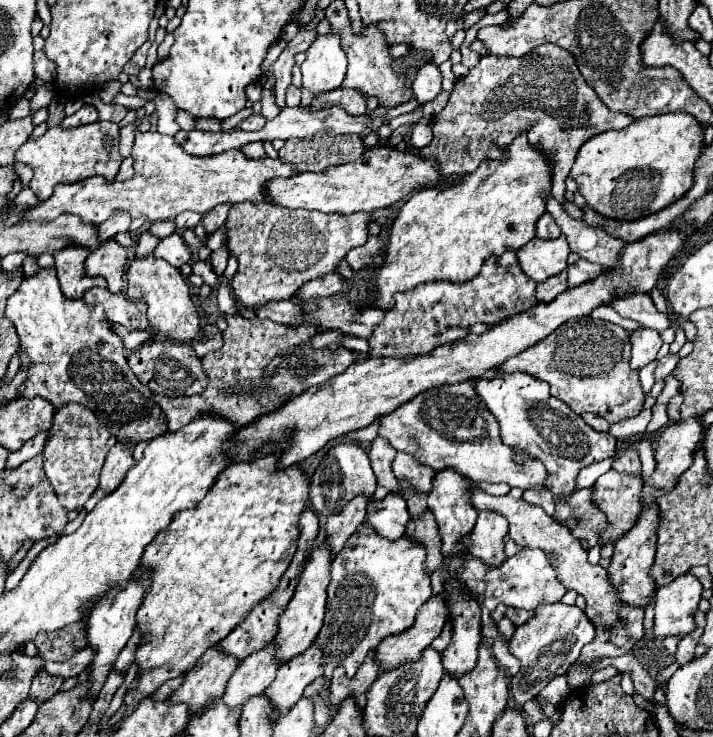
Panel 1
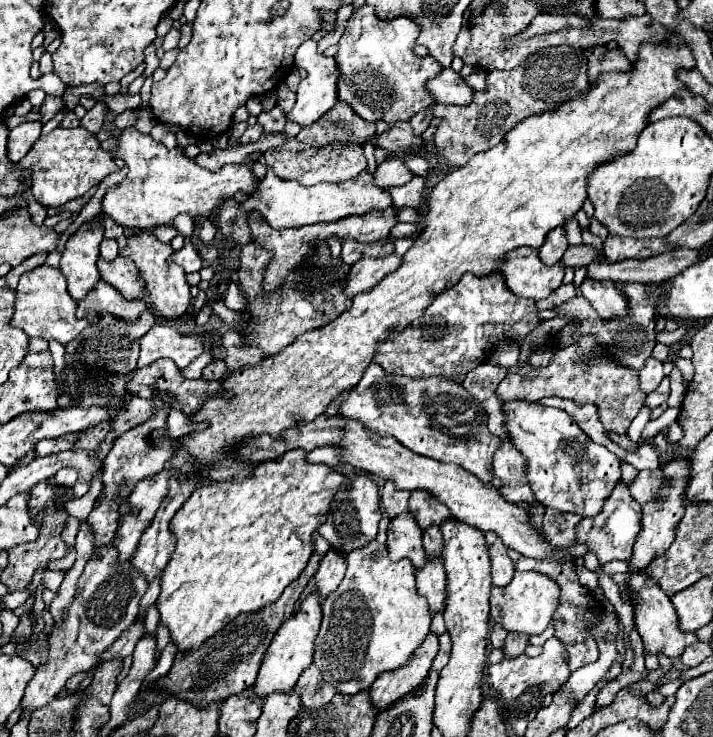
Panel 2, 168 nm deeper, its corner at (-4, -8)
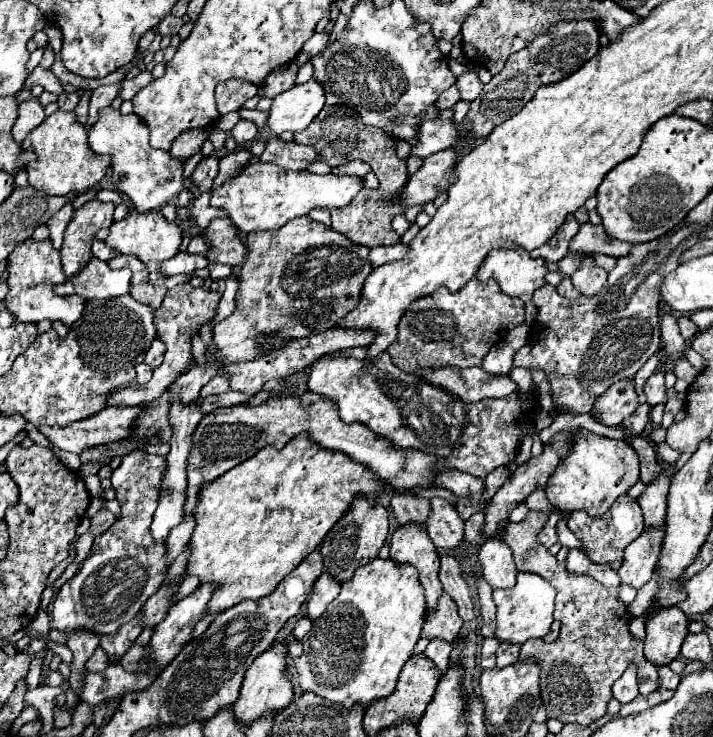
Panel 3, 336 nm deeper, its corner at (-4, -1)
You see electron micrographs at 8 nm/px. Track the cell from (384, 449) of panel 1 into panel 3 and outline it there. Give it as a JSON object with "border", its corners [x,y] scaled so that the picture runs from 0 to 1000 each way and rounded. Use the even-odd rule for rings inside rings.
{"border":[[[579,669],[551,672],[548,688],[551,688],[551,696],[554,696],[554,701],[562,712],[571,712],[571,710],[596,712],[599,701],[602,701],[602,693],[604,693],[602,677],[582,674]]]}

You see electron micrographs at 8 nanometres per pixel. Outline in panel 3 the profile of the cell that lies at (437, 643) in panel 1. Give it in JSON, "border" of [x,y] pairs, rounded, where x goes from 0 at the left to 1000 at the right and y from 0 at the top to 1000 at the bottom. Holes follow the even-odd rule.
{"border":[[[604,867],[602,875],[596,878],[593,889],[596,889],[599,894],[604,894],[604,897],[619,908],[619,910],[627,910],[633,881],[635,881],[635,872],[621,872],[619,867],[610,867],[610,870]]]}

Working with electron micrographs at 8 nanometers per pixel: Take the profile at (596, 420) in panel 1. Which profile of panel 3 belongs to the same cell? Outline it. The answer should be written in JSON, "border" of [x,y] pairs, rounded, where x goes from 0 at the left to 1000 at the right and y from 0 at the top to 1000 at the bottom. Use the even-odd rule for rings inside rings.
{"border":[[[891,593],[891,596],[882,596],[882,604],[893,612],[896,617],[896,626],[899,626],[899,653],[905,658],[916,655],[919,653],[919,645],[927,642],[927,628],[924,628],[924,620],[919,615],[919,607],[902,596],[902,593]]]}

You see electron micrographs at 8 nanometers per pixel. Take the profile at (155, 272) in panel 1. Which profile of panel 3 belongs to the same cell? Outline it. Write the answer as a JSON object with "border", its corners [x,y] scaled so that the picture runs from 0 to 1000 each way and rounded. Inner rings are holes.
{"border":[[[181,286],[170,300],[161,300],[153,308],[153,319],[147,324],[147,330],[156,338],[164,338],[167,343],[189,343],[206,362],[209,368],[209,379],[215,387],[231,387],[234,392],[251,387],[251,384],[262,384],[265,379],[259,373],[245,373],[245,376],[229,376],[223,362],[231,351],[240,351],[243,346],[251,343],[251,332],[257,324],[257,313],[248,303],[237,303],[231,300],[226,286],[212,286],[212,289],[192,289],[192,286]]]}

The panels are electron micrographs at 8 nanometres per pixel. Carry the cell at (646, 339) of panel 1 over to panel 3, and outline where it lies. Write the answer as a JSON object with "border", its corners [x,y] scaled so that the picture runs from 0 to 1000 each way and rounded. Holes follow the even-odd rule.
{"border":[[[921,503],[919,509],[913,509],[907,514],[907,522],[905,522],[905,536],[907,536],[907,547],[913,552],[924,550],[924,547],[935,547],[935,533],[933,533],[933,514],[930,514],[930,506]]]}

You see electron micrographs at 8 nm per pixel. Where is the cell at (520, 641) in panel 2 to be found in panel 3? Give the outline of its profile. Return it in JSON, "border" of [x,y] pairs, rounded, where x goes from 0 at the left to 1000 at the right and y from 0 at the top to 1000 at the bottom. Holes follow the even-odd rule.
{"border":[[[703,872],[697,881],[697,908],[705,908],[711,902],[719,902],[728,894],[728,875]]]}

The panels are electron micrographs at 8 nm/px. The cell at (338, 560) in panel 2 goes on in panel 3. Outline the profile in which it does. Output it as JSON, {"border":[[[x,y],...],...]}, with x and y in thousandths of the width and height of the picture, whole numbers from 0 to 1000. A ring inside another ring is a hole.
{"border":[[[450,780],[450,783],[442,788],[442,794],[439,794],[439,799],[436,799],[433,810],[431,810],[428,837],[433,837],[436,843],[447,840],[447,837],[456,832],[459,821],[475,807],[475,799],[478,799],[478,796],[470,794],[470,791],[464,791],[464,786],[459,786],[459,780]]]}

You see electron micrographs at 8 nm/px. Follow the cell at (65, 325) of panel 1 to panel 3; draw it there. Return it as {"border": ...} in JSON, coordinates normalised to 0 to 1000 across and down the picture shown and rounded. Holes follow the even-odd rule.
{"border":[[[38,324],[27,330],[15,346],[10,349],[10,387],[13,398],[7,403],[10,419],[32,438],[55,438],[60,433],[69,436],[88,436],[94,444],[100,444],[102,436],[111,433],[119,417],[116,403],[86,403],[74,395],[77,387],[91,381],[91,370],[86,365],[83,341],[74,335],[72,324],[63,327],[46,327]]]}

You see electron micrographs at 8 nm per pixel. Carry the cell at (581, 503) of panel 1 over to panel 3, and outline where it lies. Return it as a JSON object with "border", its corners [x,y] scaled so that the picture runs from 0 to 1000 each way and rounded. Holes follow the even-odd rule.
{"border":[[[778,693],[778,696],[773,696],[770,699],[770,707],[764,710],[764,715],[759,718],[759,723],[753,726],[753,734],[759,737],[759,739],[764,739],[764,742],[773,742],[773,739],[778,739],[781,737],[781,707],[784,707],[784,693]]]}

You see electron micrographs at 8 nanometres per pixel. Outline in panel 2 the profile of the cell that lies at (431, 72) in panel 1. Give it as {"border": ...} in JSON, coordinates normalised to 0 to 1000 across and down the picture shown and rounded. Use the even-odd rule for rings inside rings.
{"border":[[[635,92],[619,95],[610,106],[604,106],[596,114],[596,119],[610,138],[621,141],[652,141],[661,138],[663,128],[663,119],[658,119],[649,111],[649,106],[641,98],[635,98]]]}

